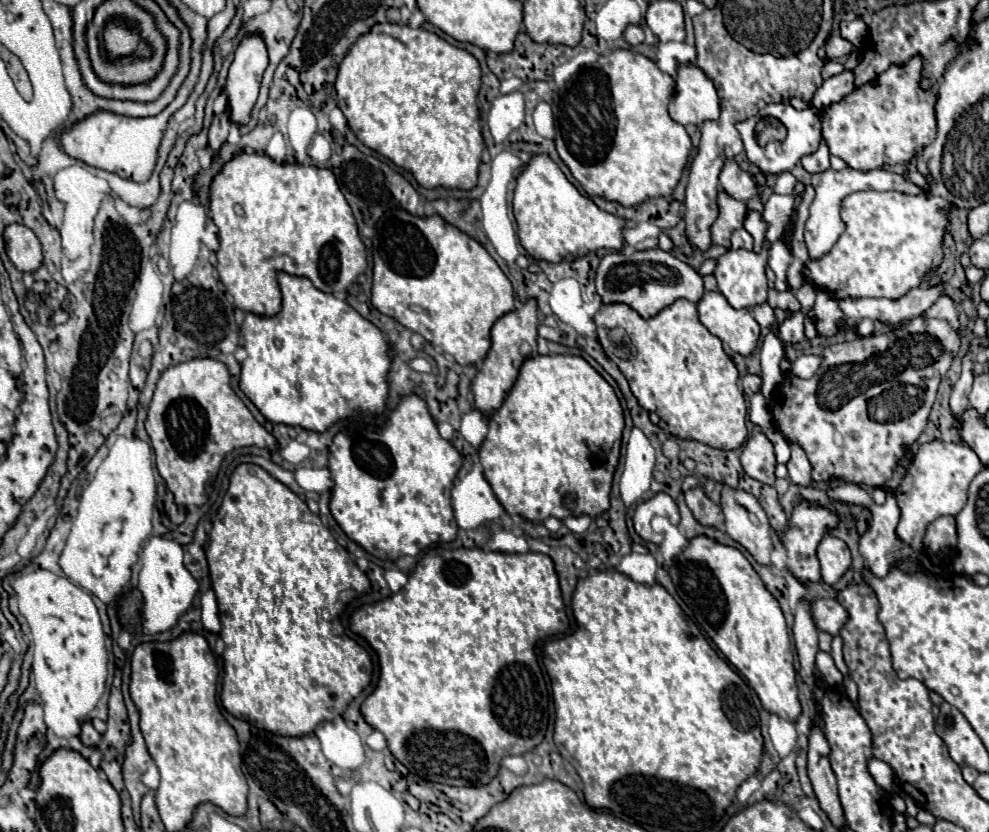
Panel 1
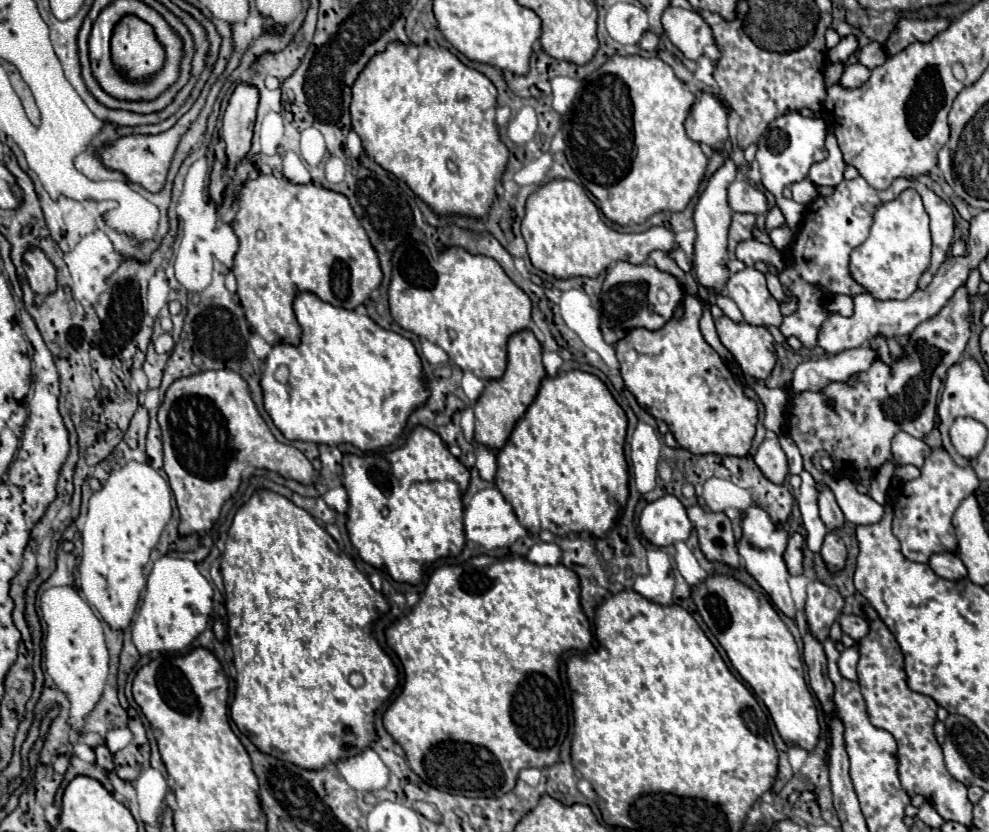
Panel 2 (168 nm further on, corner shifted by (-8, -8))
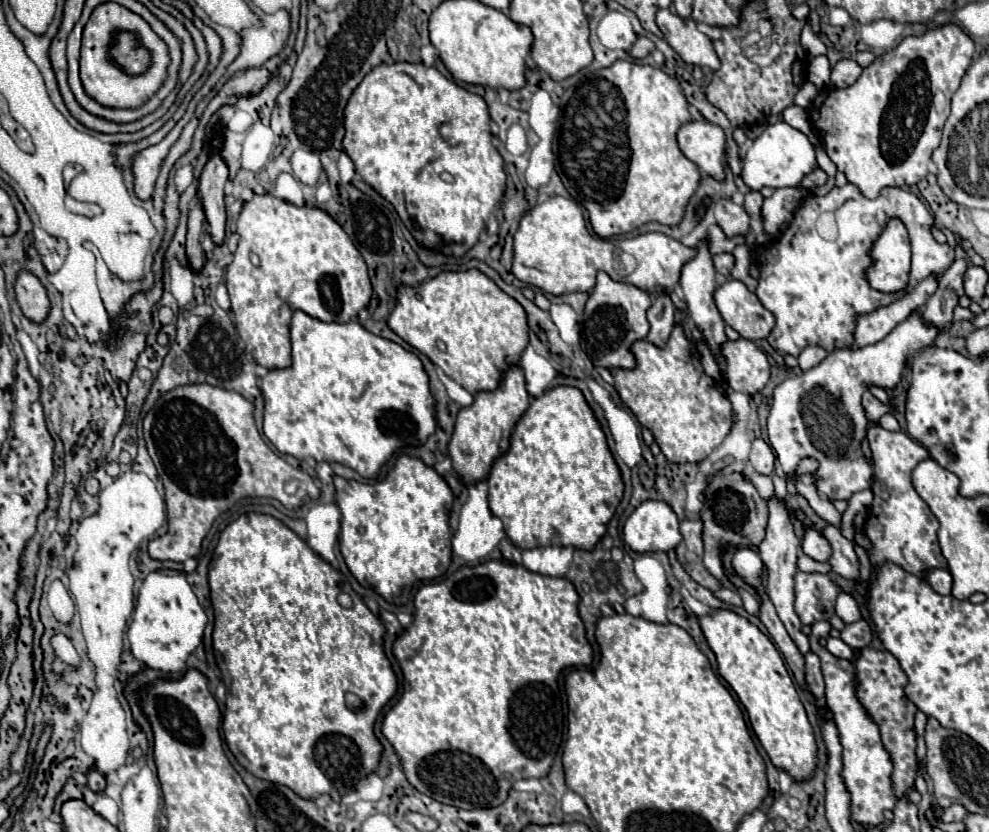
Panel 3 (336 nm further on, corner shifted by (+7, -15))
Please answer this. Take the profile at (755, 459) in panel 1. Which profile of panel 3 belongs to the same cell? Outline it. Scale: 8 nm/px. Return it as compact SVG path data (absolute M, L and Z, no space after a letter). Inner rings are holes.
M755 439L753 441L749 461L751 461L753 469L759 471L759 473L763 473L763 475L771 475L773 473L775 455L773 455L773 449L763 439Z

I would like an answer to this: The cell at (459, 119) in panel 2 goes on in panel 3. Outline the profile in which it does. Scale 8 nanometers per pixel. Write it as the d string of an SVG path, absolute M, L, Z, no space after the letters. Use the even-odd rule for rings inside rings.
M399 61L399 63L393 63L393 65L385 65L383 63L383 65L373 67L363 77L363 81L355 87L355 91L351 93L351 97L349 97L347 105L345 105L345 111L343 111L343 123L345 123L343 147L345 147L345 153L351 157L351 161L355 163L355 171L363 177L363 181L367 185L371 185L389 203L393 203L395 209L407 211L415 223L429 223L431 227L435 227L439 231L439 235L443 237L445 243L457 243L457 245L461 245L461 253L465 253L467 249L471 249L479 241L479 235L485 229L485 221L487 221L489 213L499 205L503 189L505 189L503 159L501 159L499 151L493 147L493 143L491 143L489 121L491 119L489 119L487 103L479 95L469 93L467 89L459 87L455 81L449 81L447 77L443 77L435 67L427 67L423 63L407 63L407 61Z

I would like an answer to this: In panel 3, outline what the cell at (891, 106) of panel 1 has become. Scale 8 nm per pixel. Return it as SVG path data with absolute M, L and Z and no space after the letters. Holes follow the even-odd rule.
M947 23L923 35L905 37L895 49L885 51L867 69L863 69L861 77L851 87L829 87L827 91L817 93L809 113L821 145L837 169L843 171L849 183L857 185L867 199L875 199L883 187L913 185L927 175L931 153L941 143L941 129L949 117L951 97L969 69L973 53L973 39L955 23Z

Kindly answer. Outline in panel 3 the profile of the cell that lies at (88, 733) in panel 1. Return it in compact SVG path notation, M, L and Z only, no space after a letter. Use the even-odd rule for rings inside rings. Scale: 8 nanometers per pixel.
M89 769L89 773L87 773L87 785L93 791L103 791L105 789L105 777L97 769Z

